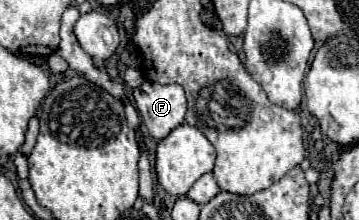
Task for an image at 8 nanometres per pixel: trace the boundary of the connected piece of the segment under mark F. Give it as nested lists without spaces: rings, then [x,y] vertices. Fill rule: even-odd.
[[[144,81],[134,89],[134,101],[142,123],[156,141],[164,139],[172,129],[184,123],[186,95],[180,85]]]

